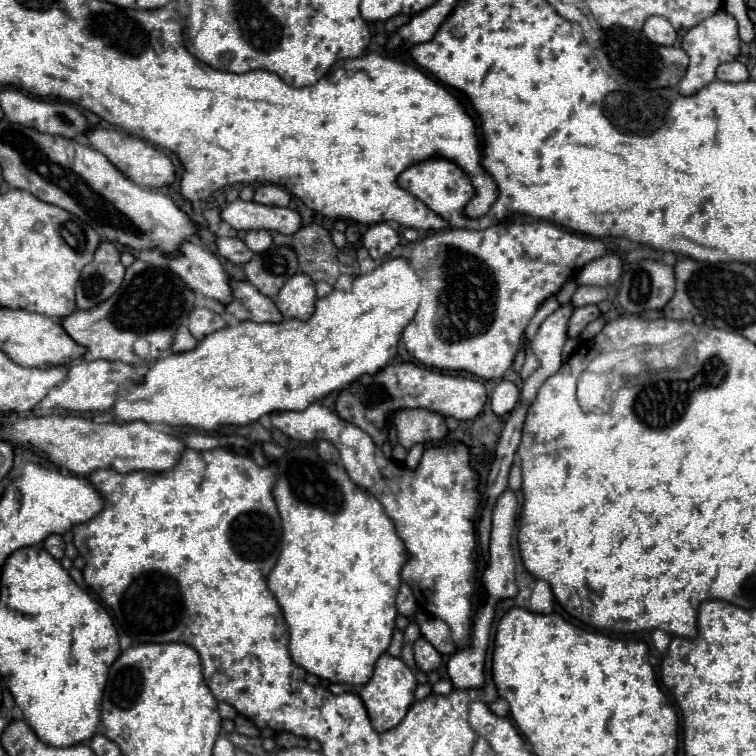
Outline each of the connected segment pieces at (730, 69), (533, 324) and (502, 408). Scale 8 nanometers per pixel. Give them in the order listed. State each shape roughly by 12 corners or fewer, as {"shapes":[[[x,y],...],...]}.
{"shapes":[[[731,60],[717,68],[723,82],[745,82],[749,70],[743,62]],[[555,296],[547,298],[529,326],[525,328],[525,338],[533,338],[541,322],[559,308]],[[509,380],[497,382],[491,408],[507,416],[519,402],[519,388]]]}

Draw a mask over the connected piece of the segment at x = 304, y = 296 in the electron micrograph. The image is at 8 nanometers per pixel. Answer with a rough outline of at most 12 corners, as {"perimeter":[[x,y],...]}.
{"perimeter":[[299,272],[275,296],[287,318],[309,320],[315,282]]}

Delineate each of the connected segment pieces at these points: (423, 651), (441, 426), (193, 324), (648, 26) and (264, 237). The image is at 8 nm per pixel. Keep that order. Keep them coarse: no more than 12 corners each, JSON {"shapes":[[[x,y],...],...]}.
{"shapes":[[[421,636],[415,640],[415,662],[423,672],[439,666],[441,654]],[[423,408],[395,412],[399,444],[443,440],[445,418]],[[195,308],[189,332],[203,336],[225,328],[225,320],[209,310]],[[649,16],[643,34],[653,44],[671,46],[675,28],[661,16]],[[251,230],[245,236],[255,254],[265,252],[273,242],[271,232]]]}

